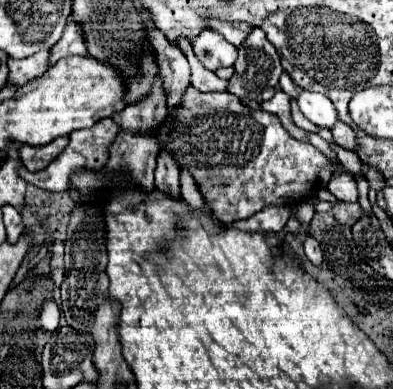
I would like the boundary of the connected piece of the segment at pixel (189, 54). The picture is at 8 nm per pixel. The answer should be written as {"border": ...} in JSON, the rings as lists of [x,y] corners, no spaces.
{"border":[[[180,39],[180,51],[186,55],[190,67],[192,67],[192,87],[202,91],[202,93],[208,93],[208,91],[224,91],[226,89],[226,81],[218,79],[212,71],[208,71],[194,55],[188,39]]]}

